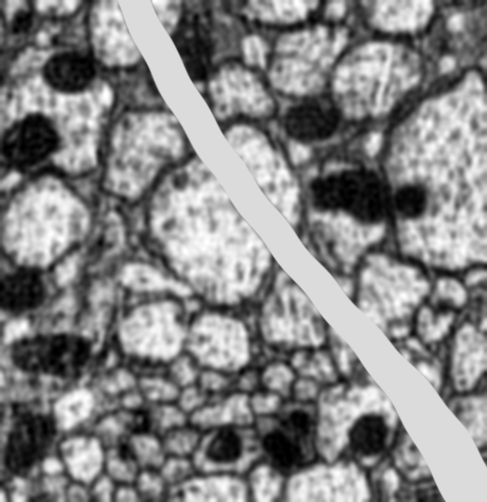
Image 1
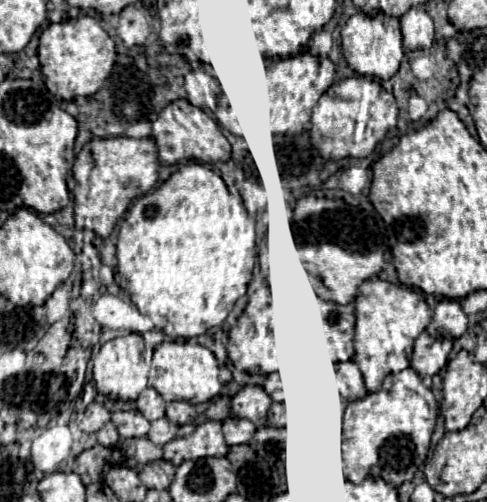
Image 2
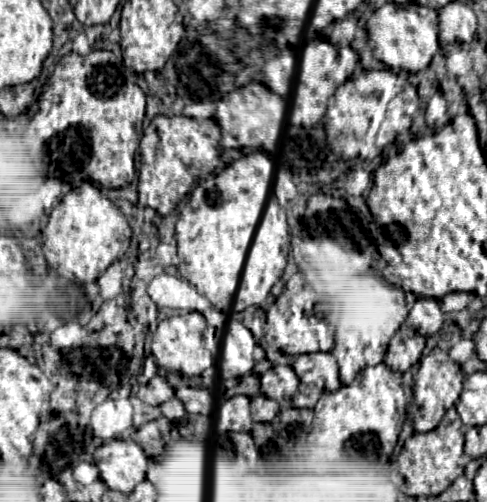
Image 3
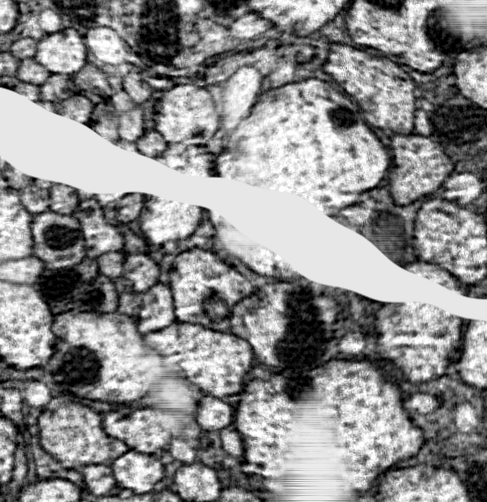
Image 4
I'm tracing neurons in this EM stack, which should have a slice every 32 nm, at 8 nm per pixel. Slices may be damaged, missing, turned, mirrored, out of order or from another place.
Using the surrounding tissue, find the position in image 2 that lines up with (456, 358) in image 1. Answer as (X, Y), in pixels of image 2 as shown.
(449, 393)

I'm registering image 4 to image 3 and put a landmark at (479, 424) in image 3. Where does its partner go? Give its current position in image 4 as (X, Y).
(114, 475)

